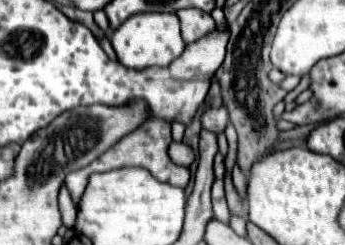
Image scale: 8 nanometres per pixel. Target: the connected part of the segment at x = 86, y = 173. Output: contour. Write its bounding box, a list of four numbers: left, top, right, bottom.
[64,120,190,204]

